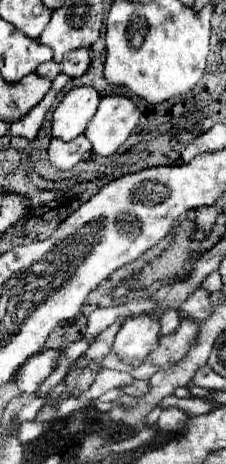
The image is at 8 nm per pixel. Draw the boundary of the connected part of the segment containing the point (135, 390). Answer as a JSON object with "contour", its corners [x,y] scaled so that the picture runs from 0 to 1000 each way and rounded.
{"contour":[[[588,819],[588,828],[535,832],[535,841],[571,853],[624,853],[624,849],[642,849],[642,841],[659,841],[659,828],[642,819]]]}

